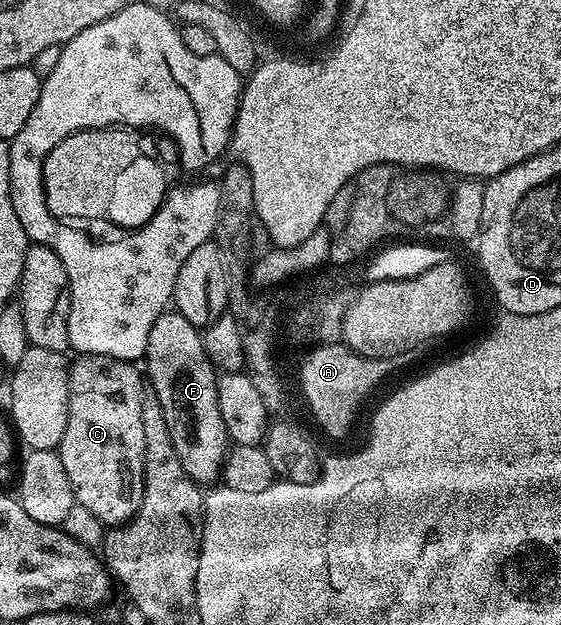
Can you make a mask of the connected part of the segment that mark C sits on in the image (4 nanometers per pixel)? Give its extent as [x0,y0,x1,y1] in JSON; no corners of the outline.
[56,353,144,527]

